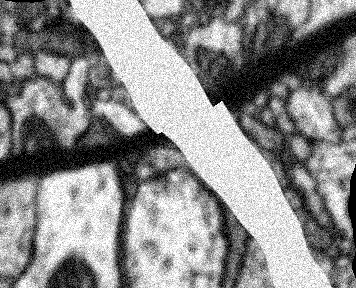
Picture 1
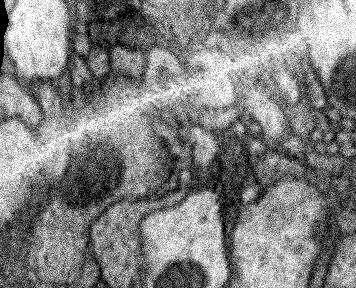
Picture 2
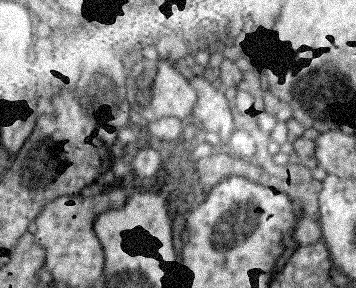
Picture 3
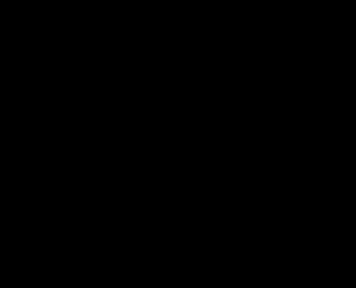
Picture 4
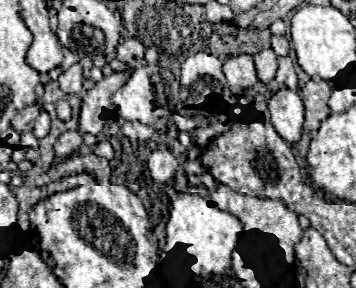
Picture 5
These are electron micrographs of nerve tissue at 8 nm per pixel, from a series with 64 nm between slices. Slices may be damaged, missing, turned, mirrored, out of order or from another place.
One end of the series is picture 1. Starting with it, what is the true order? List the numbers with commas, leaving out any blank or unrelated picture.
1, 2, 3, 5

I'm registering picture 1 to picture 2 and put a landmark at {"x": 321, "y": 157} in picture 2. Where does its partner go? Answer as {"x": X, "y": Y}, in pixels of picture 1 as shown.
{"x": 258, "y": 124}

